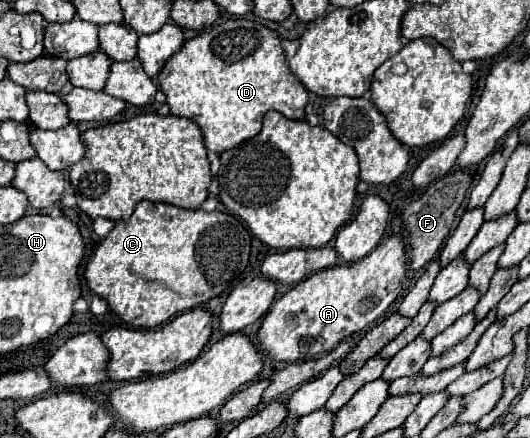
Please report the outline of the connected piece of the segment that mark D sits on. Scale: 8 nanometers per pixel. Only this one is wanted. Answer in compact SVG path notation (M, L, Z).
M229 19L223 25L213 27L213 31L203 31L197 37L183 43L179 53L175 53L159 73L159 87L167 97L169 111L179 117L195 121L203 133L207 151L223 153L235 145L255 137L261 129L261 119L267 111L279 111L287 119L305 119L307 91L289 71L279 35L253 19Z

